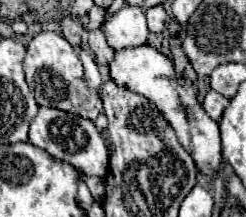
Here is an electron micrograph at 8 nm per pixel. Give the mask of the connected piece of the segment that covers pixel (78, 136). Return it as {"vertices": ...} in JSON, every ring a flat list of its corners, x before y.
{"vertices":[[40,107,38,115,30,123,30,143,74,165,86,177,96,177,96,175,102,177,108,171,108,153,104,147,104,139,90,119,76,117,76,115,70,115,66,111,58,111,52,107]]}

